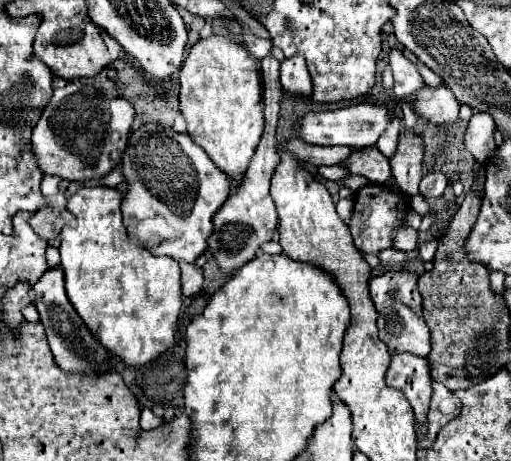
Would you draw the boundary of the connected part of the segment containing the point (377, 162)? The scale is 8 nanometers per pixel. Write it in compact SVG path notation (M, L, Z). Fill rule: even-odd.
M374 147L374 149L360 149L354 153L346 167L354 175L364 175L372 183L386 183L390 179L390 165L388 159Z

